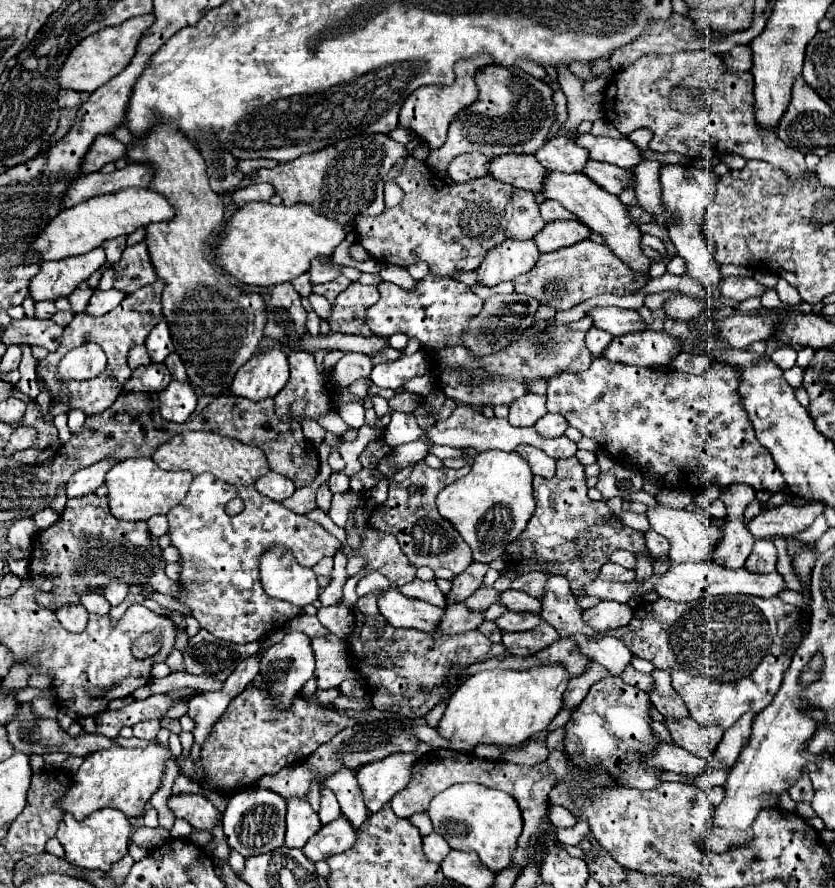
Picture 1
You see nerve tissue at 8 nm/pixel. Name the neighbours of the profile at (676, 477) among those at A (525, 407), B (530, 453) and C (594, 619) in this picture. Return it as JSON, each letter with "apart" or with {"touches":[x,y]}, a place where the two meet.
{"A":{"touches":[545,404]},"B":"apart","C":"apart"}

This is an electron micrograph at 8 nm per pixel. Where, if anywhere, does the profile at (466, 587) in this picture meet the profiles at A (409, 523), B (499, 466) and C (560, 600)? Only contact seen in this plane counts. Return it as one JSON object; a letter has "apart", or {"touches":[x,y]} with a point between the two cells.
{"A":{"touches":[464,570]},"B":{"touches":[481,561]},"C":"apart"}

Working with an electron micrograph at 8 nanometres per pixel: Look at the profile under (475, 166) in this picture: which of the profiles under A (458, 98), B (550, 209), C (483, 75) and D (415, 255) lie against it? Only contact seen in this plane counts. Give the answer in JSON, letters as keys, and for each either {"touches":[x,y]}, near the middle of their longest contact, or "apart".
{"A":"apart","B":"apart","C":{"touches":[465,153]},"D":{"touches":[470,179]}}

